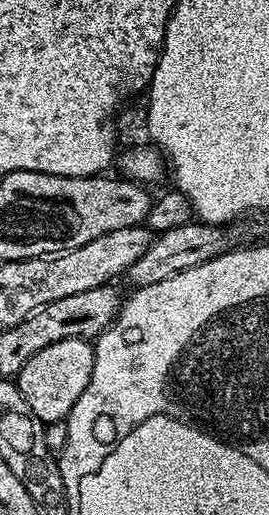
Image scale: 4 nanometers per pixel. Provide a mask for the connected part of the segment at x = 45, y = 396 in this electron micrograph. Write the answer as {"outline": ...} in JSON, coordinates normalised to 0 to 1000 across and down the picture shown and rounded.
{"outline":[[[327,658],[212,660],[212,668],[152,676],[152,683],[138,683],[138,691],[123,691],[78,715],[63,728],[78,769],[93,769],[108,792],[123,792],[123,800],[167,823],[230,819],[260,804],[271,784],[301,777],[301,761],[316,761],[346,730],[349,705],[353,676]]]}

